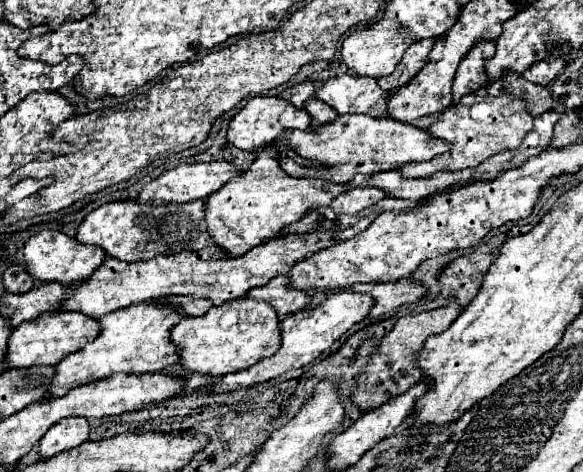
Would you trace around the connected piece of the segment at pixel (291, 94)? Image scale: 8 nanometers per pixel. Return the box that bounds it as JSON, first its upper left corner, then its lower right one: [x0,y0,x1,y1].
[281,82,323,108]

